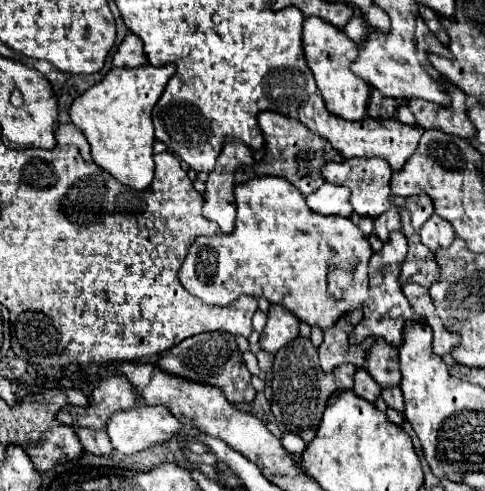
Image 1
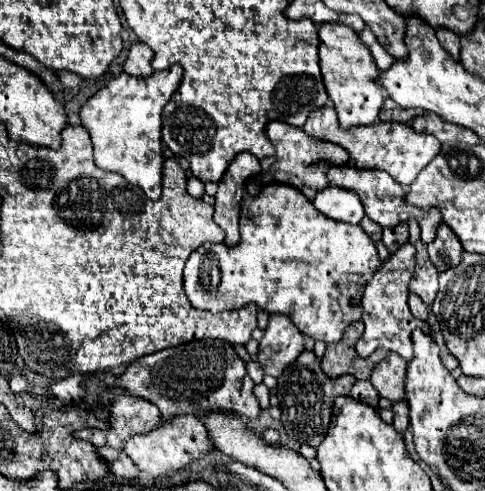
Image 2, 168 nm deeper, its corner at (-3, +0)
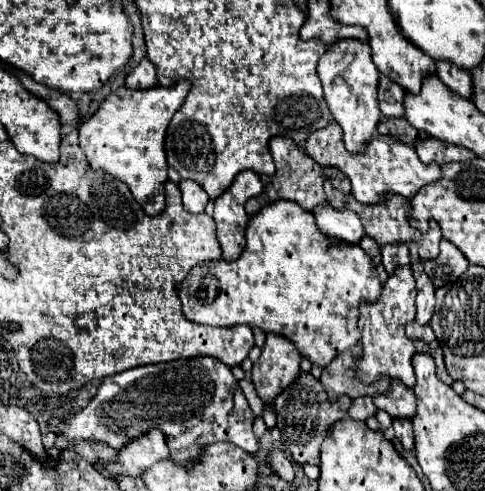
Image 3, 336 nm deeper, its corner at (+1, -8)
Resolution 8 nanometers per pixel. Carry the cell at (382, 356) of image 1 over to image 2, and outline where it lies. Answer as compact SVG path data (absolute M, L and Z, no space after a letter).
M390 352L384 362L380 362L370 376L372 386L378 390L380 396L396 402L404 400L404 372L406 360L400 358L396 352Z

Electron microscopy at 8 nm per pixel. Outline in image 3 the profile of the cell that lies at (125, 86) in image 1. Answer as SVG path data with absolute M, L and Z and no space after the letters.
M182 82L174 86L156 86L150 90L130 90L126 86L112 92L96 110L94 116L80 124L80 148L86 152L88 162L94 170L104 170L120 182L128 184L136 202L148 216L158 216L164 202L164 184L168 180L168 162L164 152L166 128L184 104L190 84Z

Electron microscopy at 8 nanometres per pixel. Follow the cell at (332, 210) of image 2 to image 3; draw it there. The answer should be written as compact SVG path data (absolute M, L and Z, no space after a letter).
M324 204L316 208L314 212L316 226L318 230L334 240L334 242L344 242L344 244L358 244L360 238L364 236L364 228L360 218L354 212L348 210L336 210L330 204Z

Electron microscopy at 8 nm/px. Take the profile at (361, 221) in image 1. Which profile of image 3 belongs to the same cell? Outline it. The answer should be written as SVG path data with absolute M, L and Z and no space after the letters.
M364 236L364 240L360 242L360 246L372 258L372 262L378 266L380 264L380 246L372 238L368 238L368 236Z

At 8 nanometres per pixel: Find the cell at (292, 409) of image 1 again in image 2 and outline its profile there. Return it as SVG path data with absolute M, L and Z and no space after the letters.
M304 350L292 364L288 364L278 378L278 400L280 400L280 412L282 412L282 426L300 444L318 446L328 430L330 416L332 416L332 404L336 396L342 396L350 392L356 378L352 374L344 374L340 378L330 378L320 368L320 358L314 352Z

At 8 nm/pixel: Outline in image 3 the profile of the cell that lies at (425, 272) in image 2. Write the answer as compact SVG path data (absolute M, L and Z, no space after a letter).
M414 260L412 264L412 270L414 270L414 278L416 278L416 290L418 290L418 296L416 296L416 322L418 324L428 324L432 314L434 314L434 286L432 286L432 280L428 280L424 268L422 268L422 262L420 260Z

